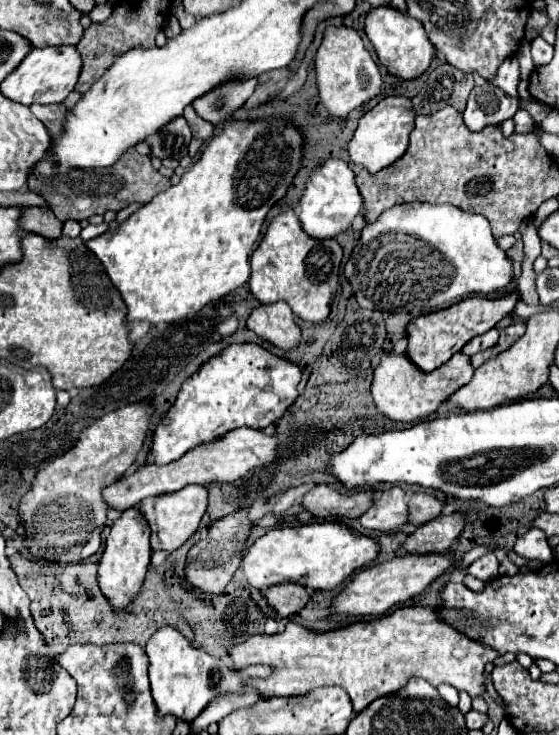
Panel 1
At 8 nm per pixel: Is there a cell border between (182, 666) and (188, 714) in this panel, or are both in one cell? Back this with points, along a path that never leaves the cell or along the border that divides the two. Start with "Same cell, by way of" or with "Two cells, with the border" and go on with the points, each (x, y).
Same cell, by way of (196, 683), (191, 707)

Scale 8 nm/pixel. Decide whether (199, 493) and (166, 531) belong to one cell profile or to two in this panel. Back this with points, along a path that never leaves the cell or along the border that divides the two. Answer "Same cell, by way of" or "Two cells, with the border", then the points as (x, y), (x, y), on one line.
Same cell, by way of (174, 515)

